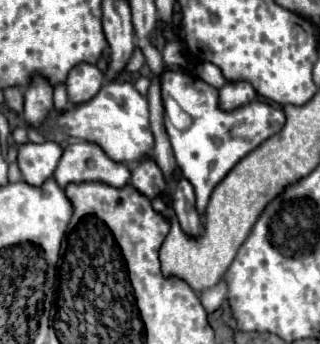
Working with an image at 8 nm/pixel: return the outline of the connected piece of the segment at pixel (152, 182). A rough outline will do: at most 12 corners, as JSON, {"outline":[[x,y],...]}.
{"outline":[[153,158],[137,162],[131,184],[149,198],[167,182]]}

